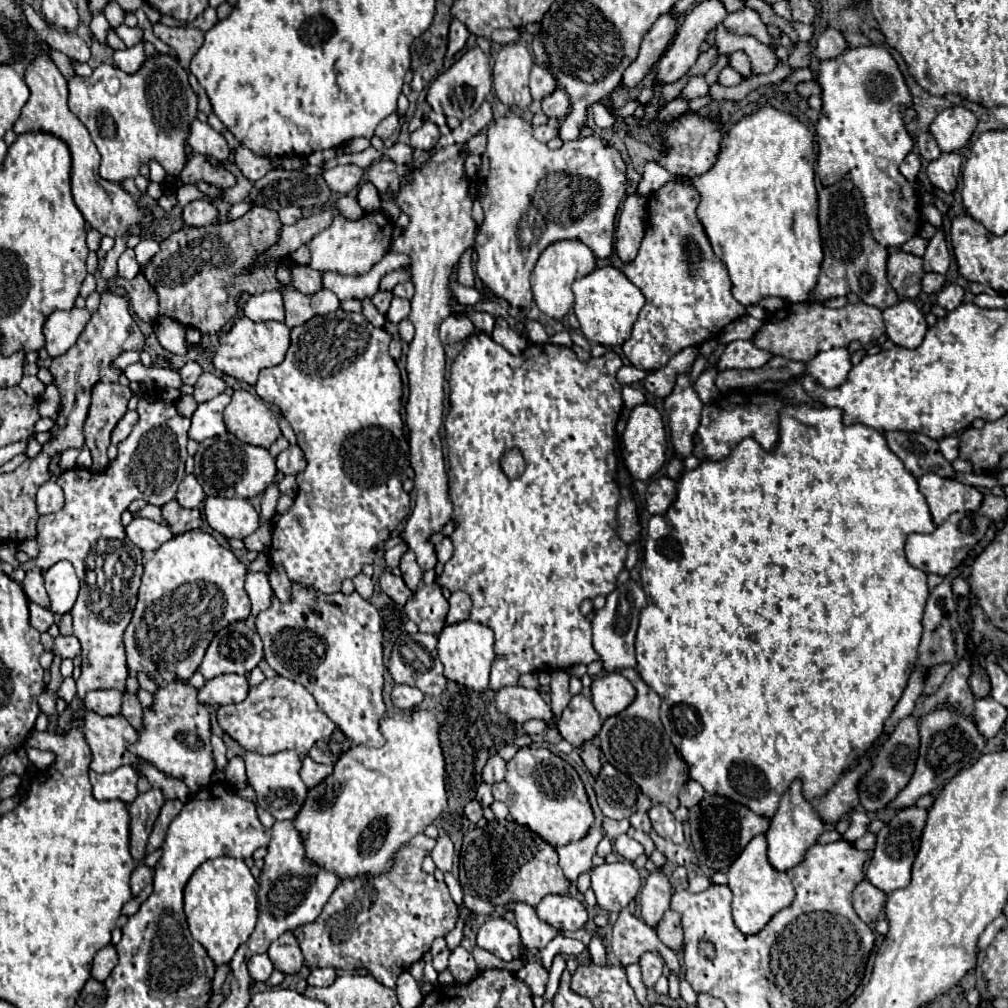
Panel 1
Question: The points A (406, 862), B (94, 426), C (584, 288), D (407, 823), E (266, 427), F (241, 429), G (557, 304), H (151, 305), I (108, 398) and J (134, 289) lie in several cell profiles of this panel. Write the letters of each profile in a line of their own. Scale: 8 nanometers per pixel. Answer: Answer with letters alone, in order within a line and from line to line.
A
B I
C
D
E F
G
H J

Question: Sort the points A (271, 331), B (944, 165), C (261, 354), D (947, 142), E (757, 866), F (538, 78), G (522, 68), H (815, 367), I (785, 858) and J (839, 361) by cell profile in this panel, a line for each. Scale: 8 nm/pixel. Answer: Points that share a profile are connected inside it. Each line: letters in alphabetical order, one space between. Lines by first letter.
A C
B
D
E
F
G
H J
I

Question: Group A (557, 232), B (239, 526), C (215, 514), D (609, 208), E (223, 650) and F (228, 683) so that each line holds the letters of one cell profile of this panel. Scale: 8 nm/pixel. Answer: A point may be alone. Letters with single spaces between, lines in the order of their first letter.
A D
B C
E
F

